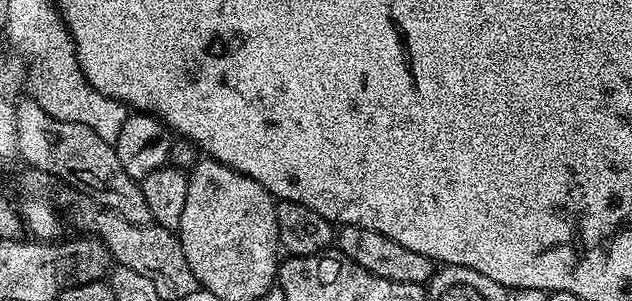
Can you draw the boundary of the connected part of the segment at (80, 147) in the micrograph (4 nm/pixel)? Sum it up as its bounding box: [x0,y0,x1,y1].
[17,99,152,225]

